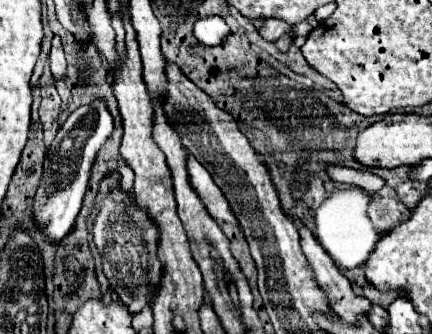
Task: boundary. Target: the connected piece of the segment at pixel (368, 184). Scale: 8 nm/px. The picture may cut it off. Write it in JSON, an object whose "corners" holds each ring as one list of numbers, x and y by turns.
{"corners":[[331,166,329,168,329,176,335,182,345,182,345,184,351,184,351,186,359,186,359,188,363,188,367,192,377,192,385,184,385,180,375,176,373,172,351,170,351,168,343,168,343,166]]}

